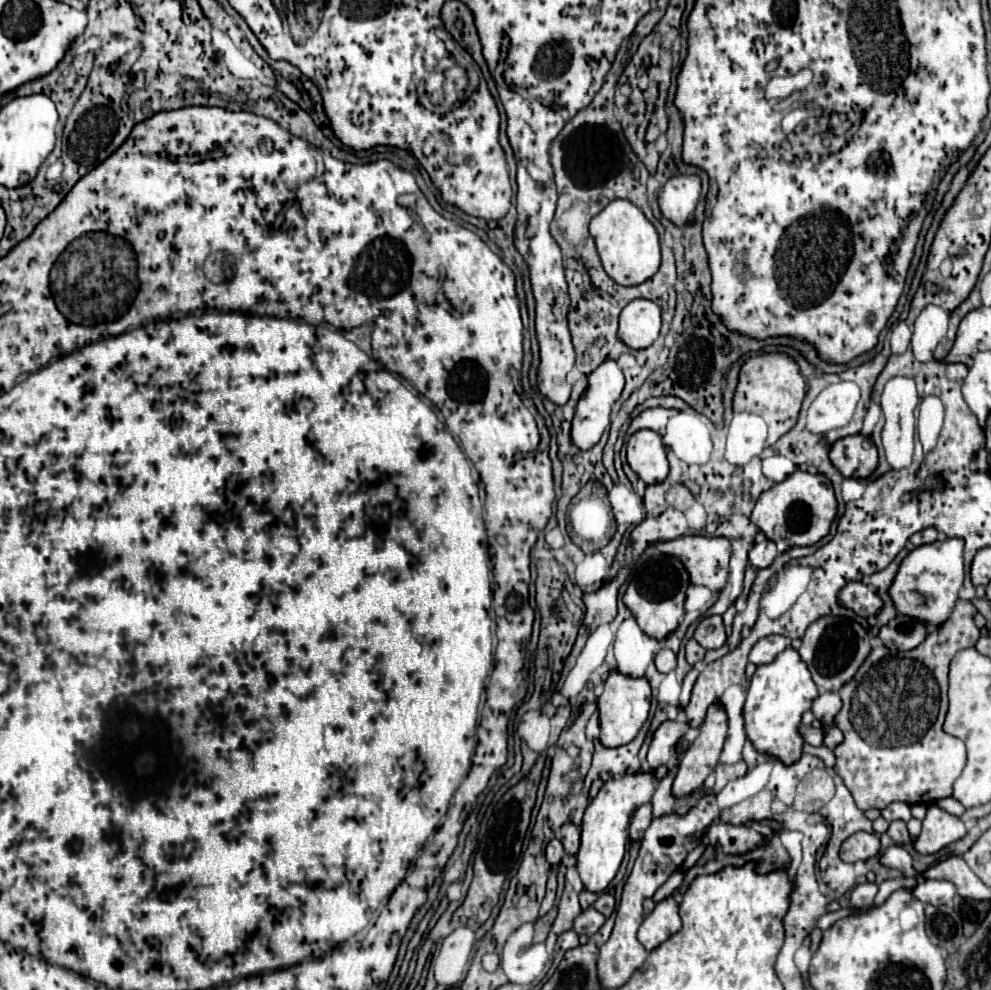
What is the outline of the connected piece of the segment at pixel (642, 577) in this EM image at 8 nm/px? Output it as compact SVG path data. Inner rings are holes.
M658 556L658 558L646 560L634 570L622 600L638 620L638 626L642 628L642 632L646 632L650 638L662 640L668 634L672 634L682 622L688 586L690 586L690 580L682 562L672 556Z

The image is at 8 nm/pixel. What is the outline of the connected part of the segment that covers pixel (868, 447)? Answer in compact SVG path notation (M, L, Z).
M854 434L832 444L830 460L844 478L868 478L878 466L878 450L870 438Z

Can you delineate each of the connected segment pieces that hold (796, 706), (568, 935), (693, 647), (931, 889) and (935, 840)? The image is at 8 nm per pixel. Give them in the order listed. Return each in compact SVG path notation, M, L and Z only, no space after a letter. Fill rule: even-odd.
M786 648L774 662L758 666L750 678L742 712L748 740L754 744L754 748L758 748L758 752L768 754L782 764L794 764L794 760L802 756L804 746L804 738L798 732L798 726L802 714L810 710L816 696L818 688L794 648Z
M568 930L568 932L562 932L562 936L558 936L558 946L562 950L570 950L570 948L576 948L578 946L578 934L574 930Z
M694 638L688 640L688 644L686 644L686 660L688 660L688 664L700 662L704 658L704 654L706 654L706 650Z
M926 880L926 882L918 884L912 890L912 894L924 904L942 906L942 904L950 902L956 896L956 886L948 880Z
M930 804L922 832L914 840L914 850L918 854L936 854L944 846L964 838L964 834L966 834L966 826L962 824L960 818L942 812L936 804Z

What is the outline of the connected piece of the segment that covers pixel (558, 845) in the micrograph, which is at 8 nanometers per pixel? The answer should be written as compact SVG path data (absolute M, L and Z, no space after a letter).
M552 838L546 846L546 858L550 864L558 864L562 860L562 854L564 854L564 846L558 838Z

